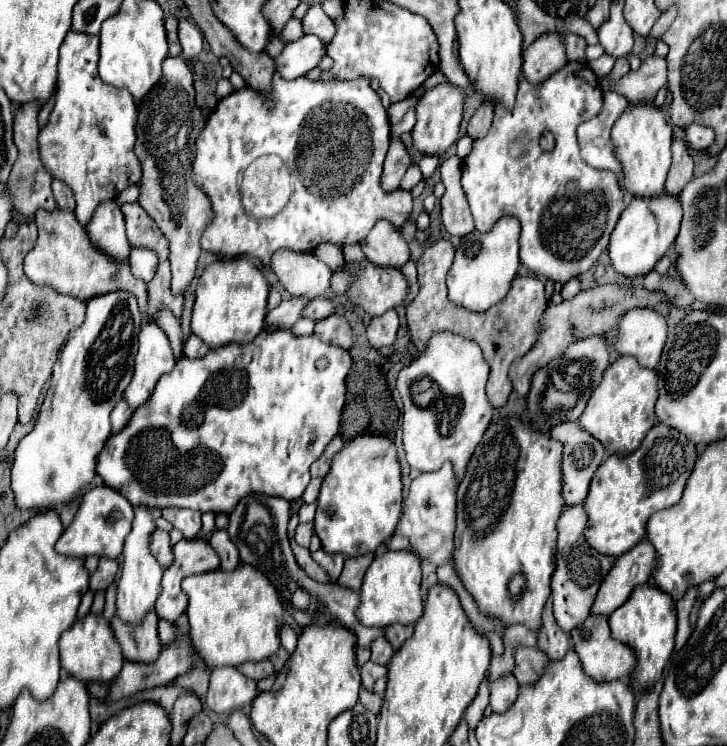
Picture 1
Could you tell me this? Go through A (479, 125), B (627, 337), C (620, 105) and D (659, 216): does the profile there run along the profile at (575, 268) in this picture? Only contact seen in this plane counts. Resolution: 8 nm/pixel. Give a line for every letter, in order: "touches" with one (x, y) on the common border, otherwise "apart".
A: touches (491, 124)
B: apart
C: touches (579, 147)
D: touches (614, 227)

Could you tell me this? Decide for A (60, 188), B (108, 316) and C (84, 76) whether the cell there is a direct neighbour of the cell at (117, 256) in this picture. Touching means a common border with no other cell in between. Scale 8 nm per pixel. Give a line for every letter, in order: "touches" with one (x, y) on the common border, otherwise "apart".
A: apart
B: apart
C: touches (96, 209)

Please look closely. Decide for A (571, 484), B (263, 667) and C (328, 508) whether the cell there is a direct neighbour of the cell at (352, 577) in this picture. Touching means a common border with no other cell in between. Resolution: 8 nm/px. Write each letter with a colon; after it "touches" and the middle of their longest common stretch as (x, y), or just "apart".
A: apart
B: apart
C: touches (360, 555)

